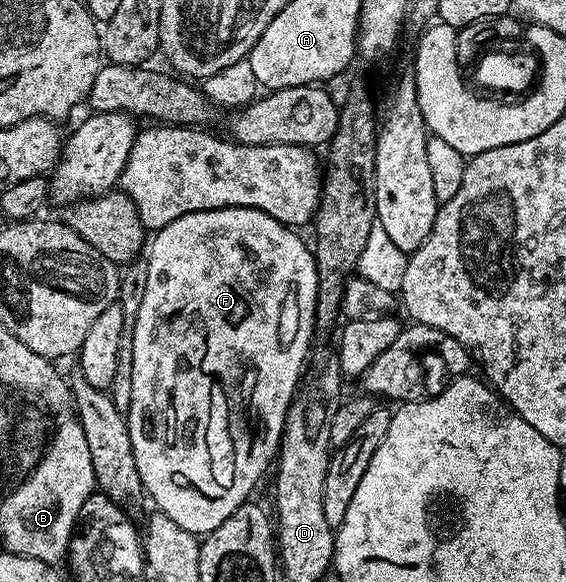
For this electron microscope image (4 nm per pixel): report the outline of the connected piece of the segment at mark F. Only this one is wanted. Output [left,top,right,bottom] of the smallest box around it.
[126,208,318,534]

